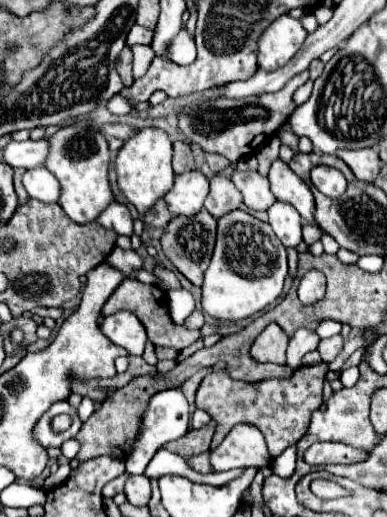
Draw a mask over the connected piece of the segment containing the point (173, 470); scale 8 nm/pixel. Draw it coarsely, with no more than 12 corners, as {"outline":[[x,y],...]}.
{"outline":[[159,449],[145,475],[159,479],[163,475],[181,475],[191,481],[223,485],[223,475],[199,475],[185,467],[183,457]]}

